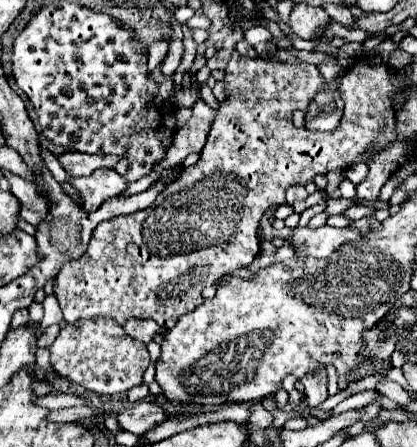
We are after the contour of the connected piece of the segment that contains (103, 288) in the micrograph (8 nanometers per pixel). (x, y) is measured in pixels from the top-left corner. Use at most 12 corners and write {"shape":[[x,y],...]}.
{"shape":[[234,51],[200,161],[64,263],[66,323],[170,329],[290,185],[396,141],[388,67],[318,67]]}

